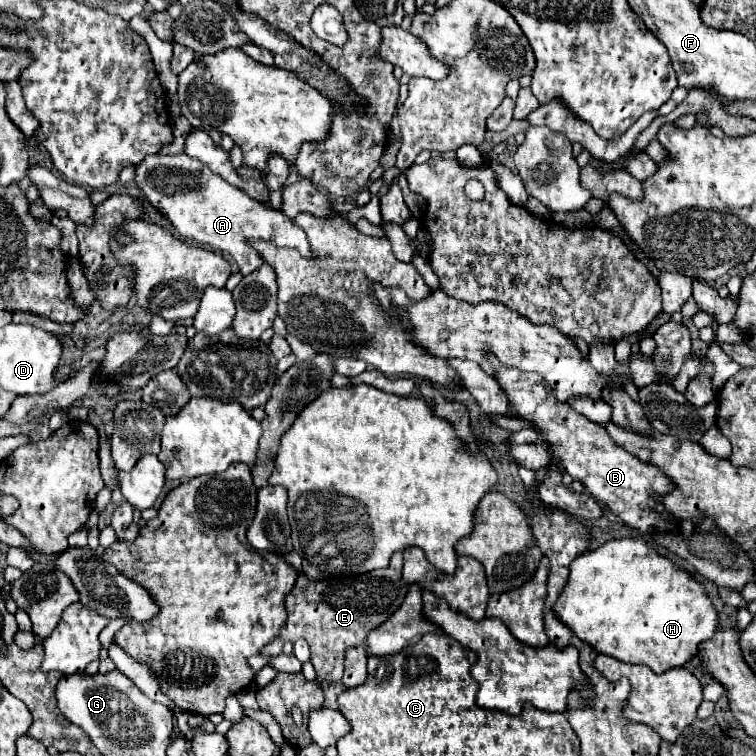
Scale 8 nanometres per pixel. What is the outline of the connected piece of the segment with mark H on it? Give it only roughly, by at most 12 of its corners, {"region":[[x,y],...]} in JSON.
{"region":[[643,539],[581,553],[553,613],[599,653],[685,665],[717,613]]}

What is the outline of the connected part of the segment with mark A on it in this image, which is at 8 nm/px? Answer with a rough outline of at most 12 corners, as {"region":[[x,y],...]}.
{"region":[[185,153],[145,155],[135,185],[181,237],[263,265],[249,239],[311,255],[289,217]]}

